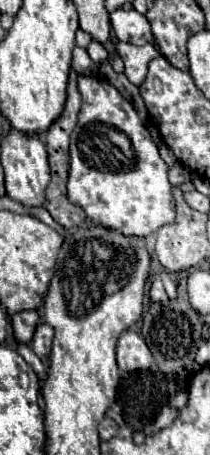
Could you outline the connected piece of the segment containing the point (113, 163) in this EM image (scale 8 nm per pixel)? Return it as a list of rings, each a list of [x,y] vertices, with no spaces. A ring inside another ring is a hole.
[[[78,75],[82,107],[78,125],[70,137],[70,173],[68,199],[84,209],[92,225],[104,225],[126,237],[146,237],[162,225],[174,223],[176,203],[168,181],[168,165],[160,159],[148,129],[138,113],[114,85],[100,75]],[[108,129],[122,131],[130,137],[134,159],[128,159],[106,135]]]

